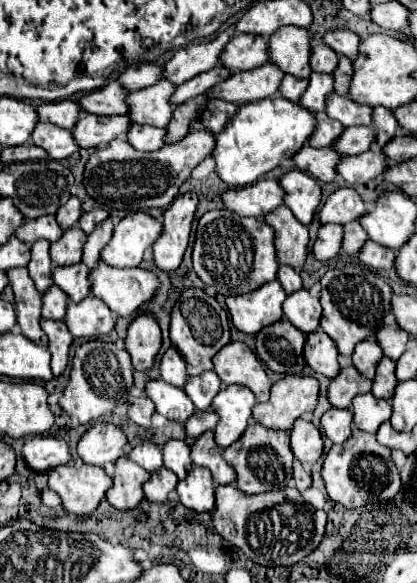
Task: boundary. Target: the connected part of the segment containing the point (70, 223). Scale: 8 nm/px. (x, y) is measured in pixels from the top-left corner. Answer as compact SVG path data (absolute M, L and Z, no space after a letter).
M70 197L68 203L62 205L62 207L58 209L58 213L56 213L56 221L58 221L58 225L66 231L66 229L72 229L72 227L78 223L80 215L82 215L80 201L78 201L76 197Z

